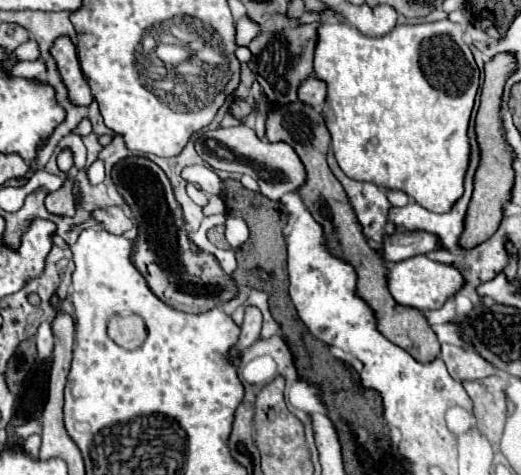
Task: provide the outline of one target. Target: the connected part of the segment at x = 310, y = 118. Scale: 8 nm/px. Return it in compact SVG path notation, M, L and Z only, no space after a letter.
M265 97L265 101L267 101L267 107L265 107L265 111L267 111L267 139L269 141L285 141L285 143L293 145L293 149L301 157L301 161L307 169L307 183L299 189L299 193L301 193L307 209L313 213L313 217L325 227L325 239L327 239L331 253L349 261L357 269L357 275L359 275L357 293L365 301L369 301L369 305L375 309L379 331L395 345L401 345L409 353L413 353L413 357L417 357L419 361L435 359L439 355L437 335L433 333L433 329L429 327L429 321L425 319L425 315L419 309L399 305L393 299L393 295L389 293L387 261L383 259L383 255L379 251L369 247L369 241L361 229L361 223L355 217L355 211L347 199L347 193L343 191L341 183L335 179L335 175L331 173L331 169L325 161L325 153L329 151L329 145L331 145L331 133L325 127L325 119L311 105L305 107L301 101L295 101L289 105L273 105L267 97Z

